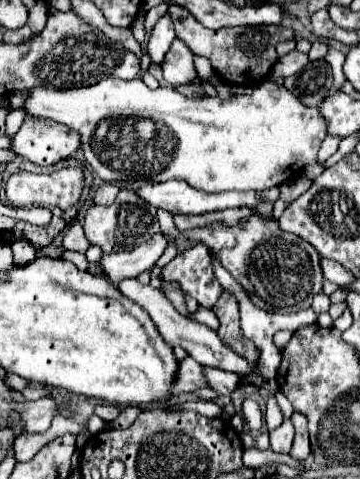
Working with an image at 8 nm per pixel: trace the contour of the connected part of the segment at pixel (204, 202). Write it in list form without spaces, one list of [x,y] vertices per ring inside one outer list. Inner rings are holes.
[[[168,180],[168,182],[160,182],[160,184],[146,184],[138,190],[134,190],[142,200],[146,200],[148,204],[162,208],[170,214],[206,214],[206,212],[214,212],[214,210],[224,210],[224,208],[240,208],[240,206],[256,206],[258,200],[270,200],[274,202],[278,198],[278,188],[270,188],[264,192],[218,192],[218,194],[206,194],[206,192],[198,192],[194,188],[190,188],[186,182],[180,180]]]

